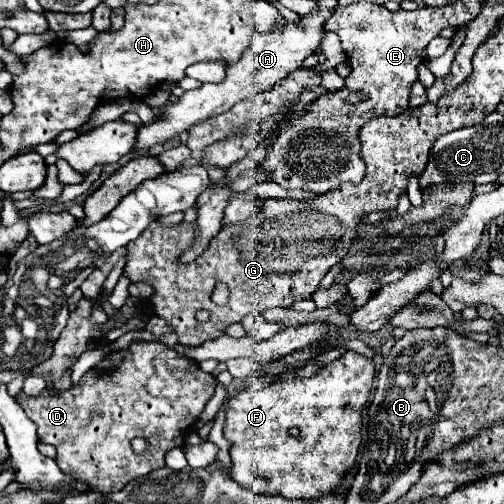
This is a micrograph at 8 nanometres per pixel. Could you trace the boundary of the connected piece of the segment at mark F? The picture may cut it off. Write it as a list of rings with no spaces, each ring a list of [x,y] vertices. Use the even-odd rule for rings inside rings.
[[[345,352],[313,378],[275,380],[269,386],[259,388],[259,392],[247,388],[245,392],[233,396],[227,402],[223,426],[223,436],[231,442],[231,478],[241,486],[257,486],[259,494],[265,496],[319,500],[321,496],[329,494],[331,488],[351,470],[357,458],[361,444],[361,412],[373,388],[373,378],[373,360],[357,352]],[[293,426],[299,430],[299,438],[289,434]]]

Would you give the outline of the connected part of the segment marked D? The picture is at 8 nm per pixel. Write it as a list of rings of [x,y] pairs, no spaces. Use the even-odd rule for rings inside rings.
[[[133,340],[131,348],[117,350],[107,354],[97,366],[89,368],[87,374],[75,384],[71,390],[49,392],[43,390],[37,398],[27,396],[25,392],[17,394],[17,402],[25,410],[25,414],[37,424],[39,440],[53,444],[57,448],[55,462],[75,480],[91,482],[97,492],[109,494],[121,490],[127,482],[149,474],[155,466],[165,466],[165,452],[175,446],[183,446],[185,434],[193,428],[205,404],[211,400],[215,392],[213,374],[203,372],[197,362],[191,362],[173,348],[159,340]],[[133,438],[145,438],[149,442],[147,452],[137,454],[131,448]]]

